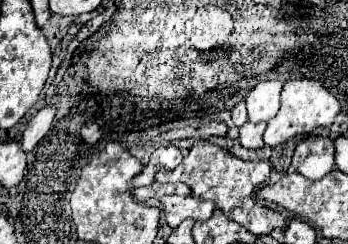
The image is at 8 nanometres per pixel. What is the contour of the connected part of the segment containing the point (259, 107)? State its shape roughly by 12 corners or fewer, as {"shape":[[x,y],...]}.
{"shape":[[260,82],[246,96],[248,120],[270,122],[282,82]]}

